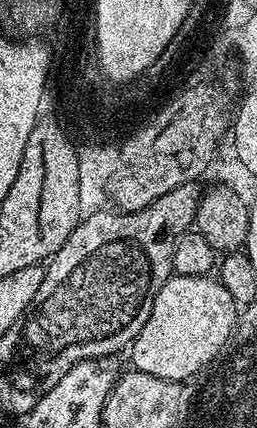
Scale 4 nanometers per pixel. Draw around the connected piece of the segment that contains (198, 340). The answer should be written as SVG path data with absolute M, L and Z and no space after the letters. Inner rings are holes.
M172 275L169 281L155 294L151 314L139 330L139 334L132 342L131 353L133 352L132 367L143 374L151 374L155 378L163 380L176 380L178 376L185 376L193 372L197 365L205 363L213 352L217 351L218 345L225 338L225 333L234 331L237 324L239 306L223 290L220 280L209 276L179 276Z

